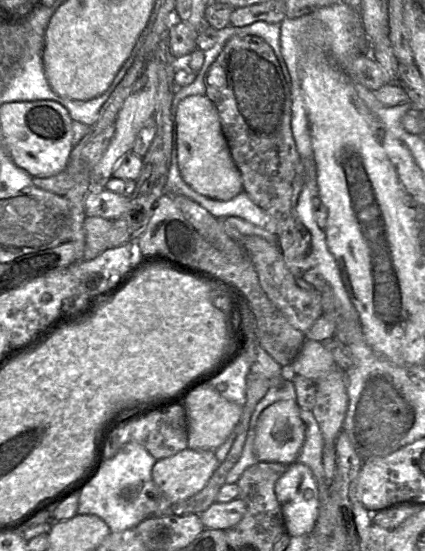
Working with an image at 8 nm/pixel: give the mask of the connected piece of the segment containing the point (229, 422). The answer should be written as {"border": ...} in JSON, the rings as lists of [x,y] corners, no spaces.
{"border":[[[211,384],[200,386],[186,399],[188,447],[215,451],[239,424],[243,406],[223,397]]]}

